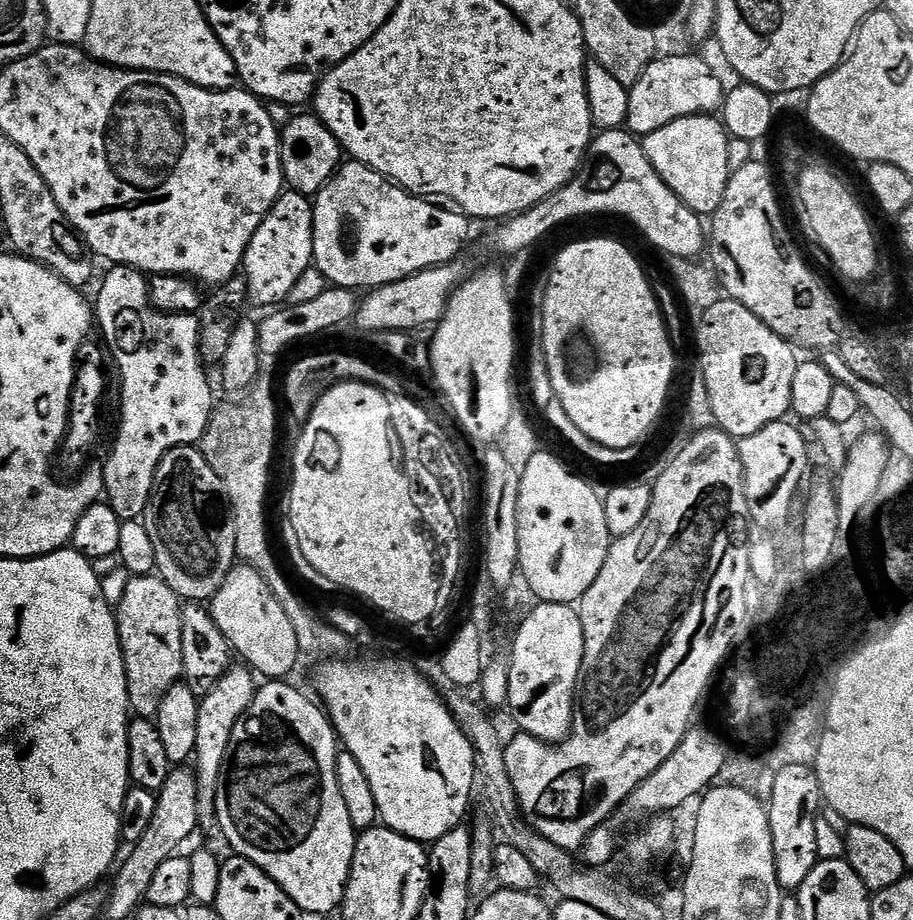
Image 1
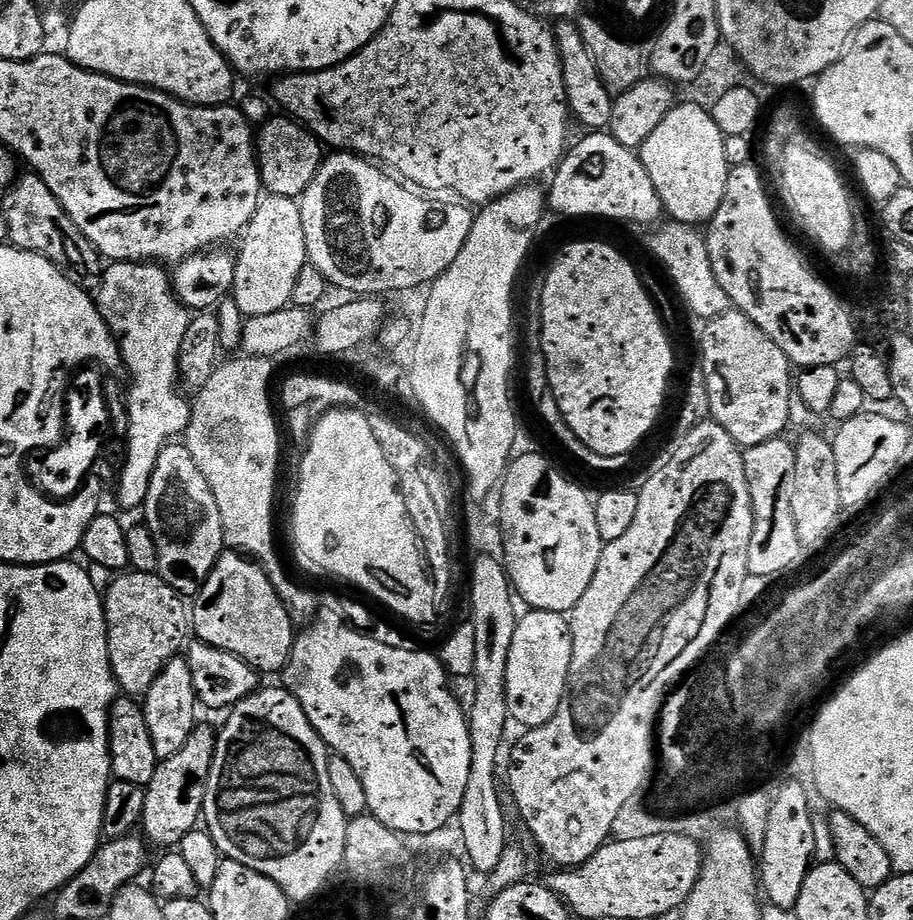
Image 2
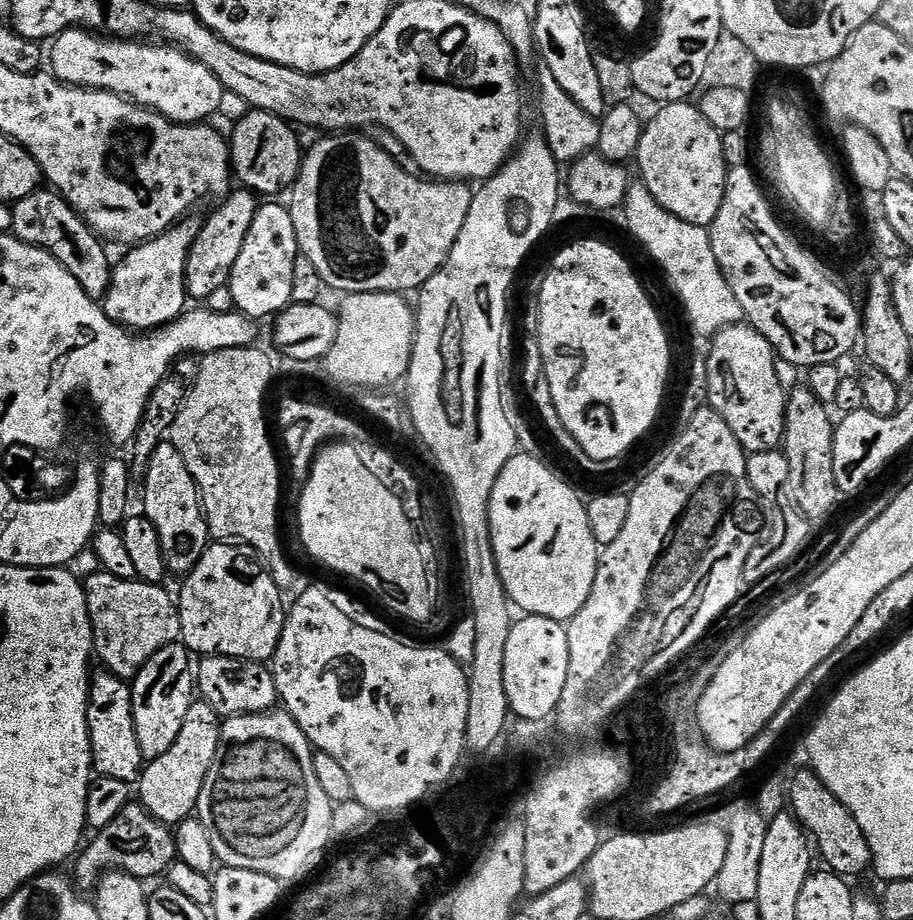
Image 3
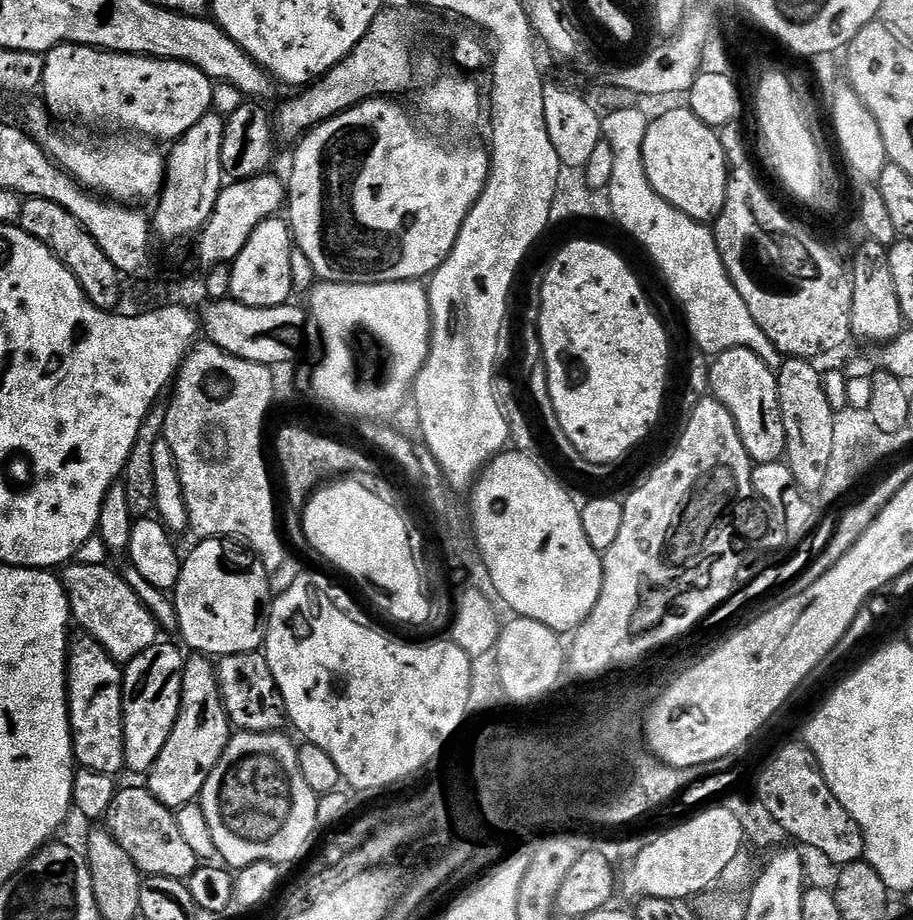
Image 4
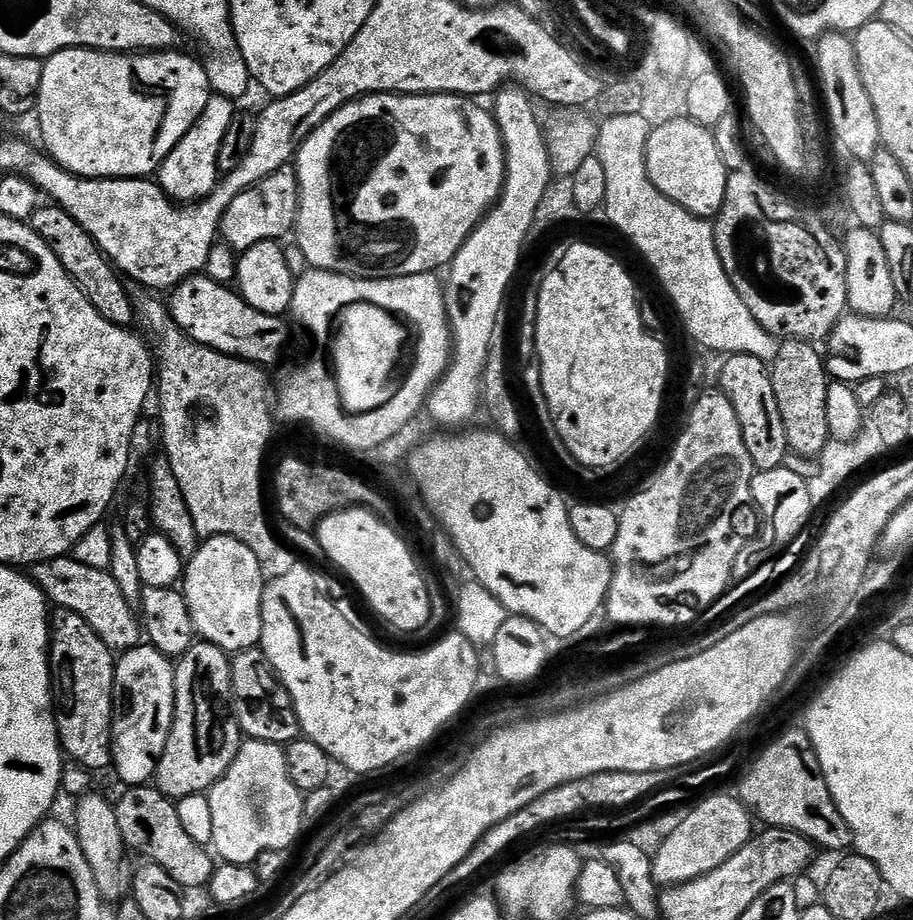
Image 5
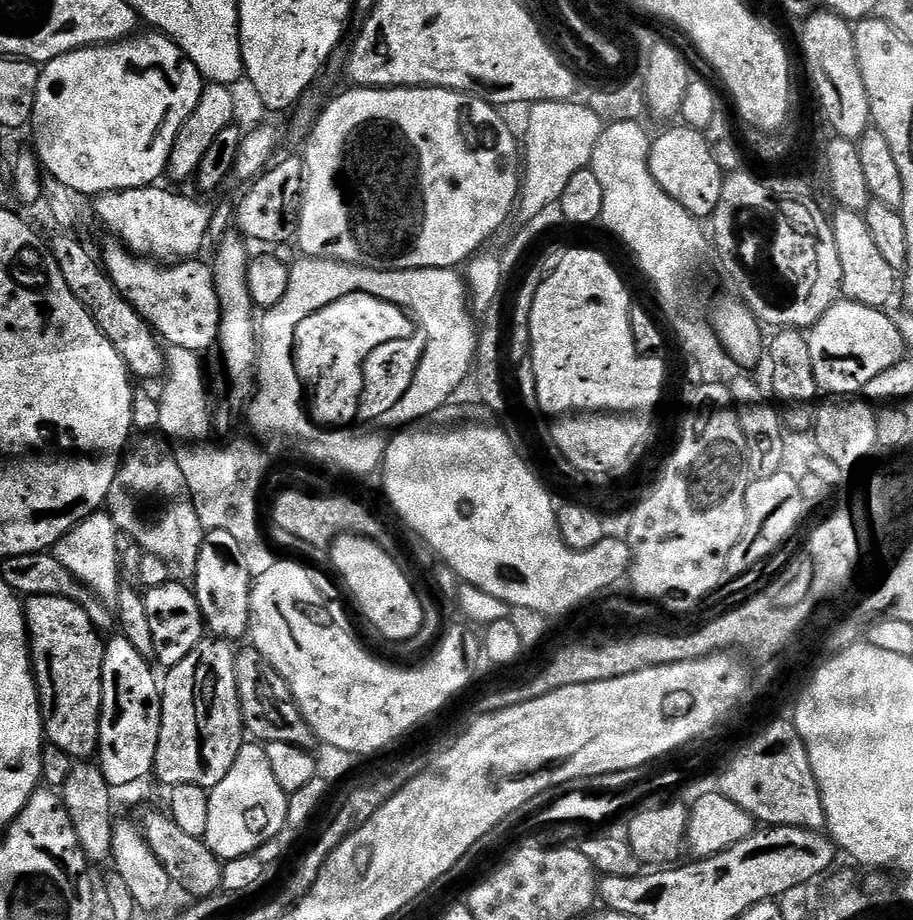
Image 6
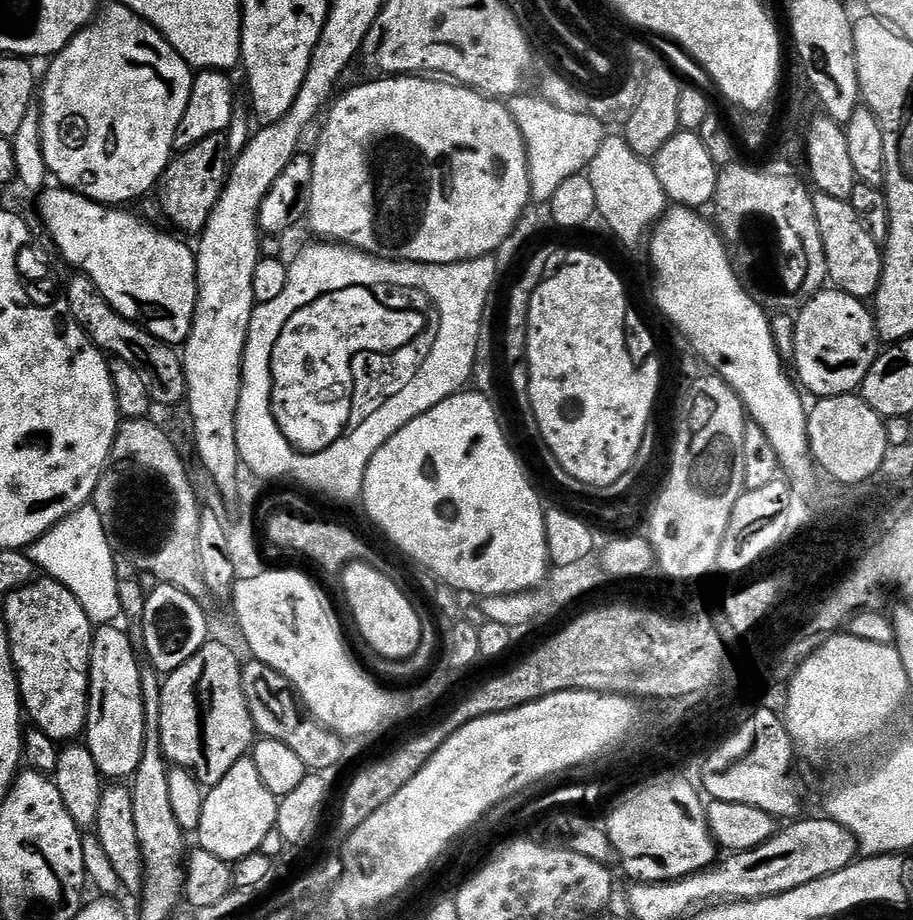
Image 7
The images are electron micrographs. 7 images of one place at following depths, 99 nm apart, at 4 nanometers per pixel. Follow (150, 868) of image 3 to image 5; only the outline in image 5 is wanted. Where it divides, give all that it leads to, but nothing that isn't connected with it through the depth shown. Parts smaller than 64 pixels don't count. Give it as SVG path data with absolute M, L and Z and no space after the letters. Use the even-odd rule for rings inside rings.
M129 787L121 794L120 800L115 801L115 805L122 838L133 853L141 852L145 861L162 866L162 870L166 870L166 874L170 874L170 878L174 878L174 882L178 882L183 889L203 889L207 886L214 867L213 853L186 834L175 803L161 794L159 788Z

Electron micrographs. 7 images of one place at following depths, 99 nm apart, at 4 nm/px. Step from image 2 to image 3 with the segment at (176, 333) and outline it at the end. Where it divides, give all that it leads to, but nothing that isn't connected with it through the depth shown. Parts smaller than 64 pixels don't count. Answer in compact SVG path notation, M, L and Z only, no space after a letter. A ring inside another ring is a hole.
M185 218L153 240L146 240L135 245L132 252L121 264L112 270L112 285L104 296L102 307L104 313L122 327L137 333L150 332L161 328L172 320L177 320L189 303L188 287L184 281L186 262L190 250L200 233L199 219Z

